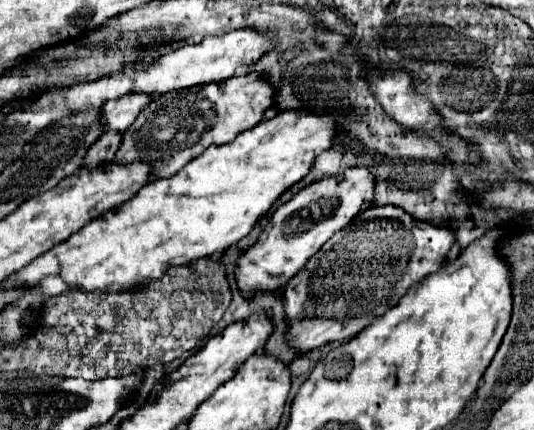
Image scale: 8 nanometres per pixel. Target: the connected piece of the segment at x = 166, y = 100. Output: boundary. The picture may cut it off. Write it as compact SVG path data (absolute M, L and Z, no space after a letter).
M246 74L156 96L122 132L122 142L114 162L150 162L154 178L170 178L208 146L228 144L240 132L254 128L264 110L272 106L272 94L272 86L264 82L262 76Z

